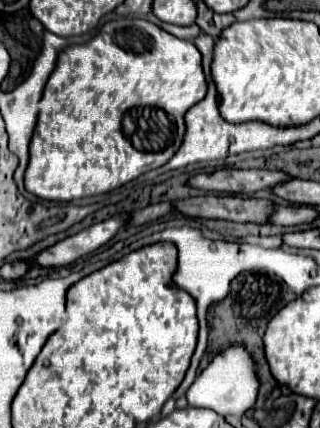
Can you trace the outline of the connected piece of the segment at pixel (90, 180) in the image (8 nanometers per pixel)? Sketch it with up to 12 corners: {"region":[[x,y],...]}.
{"region":[[138,17],[70,45],[26,191],[96,197],[166,165],[202,55]]}

